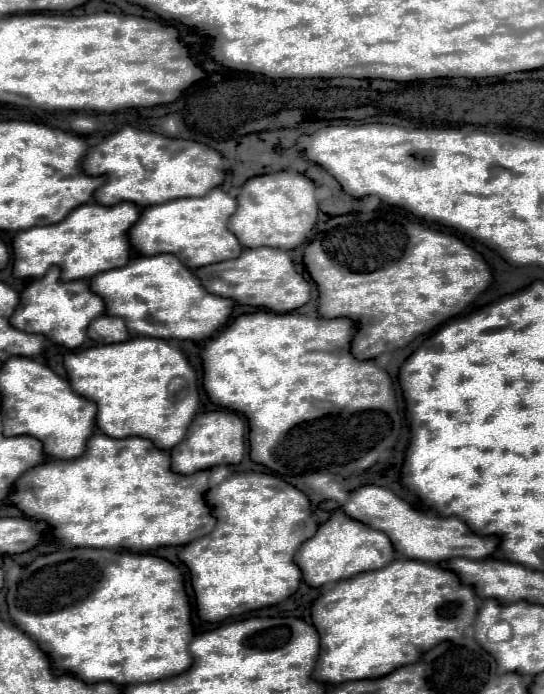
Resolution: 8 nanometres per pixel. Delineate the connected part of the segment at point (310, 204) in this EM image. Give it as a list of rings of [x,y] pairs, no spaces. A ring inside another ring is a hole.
[[[279,171],[249,179],[237,195],[237,211],[229,219],[231,233],[243,247],[277,247],[295,249],[305,243],[317,221],[315,185],[301,173]]]

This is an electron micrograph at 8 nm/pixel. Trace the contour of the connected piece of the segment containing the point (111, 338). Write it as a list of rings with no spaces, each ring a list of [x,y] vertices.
[[[101,315],[87,327],[87,335],[97,343],[119,343],[127,341],[129,333],[125,327],[125,321],[121,317]]]

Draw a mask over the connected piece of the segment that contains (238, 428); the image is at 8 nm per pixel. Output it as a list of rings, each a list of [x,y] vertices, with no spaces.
[[[207,411],[199,413],[187,429],[185,439],[171,449],[171,471],[179,475],[191,475],[217,465],[237,465],[245,451],[245,421],[231,411]]]

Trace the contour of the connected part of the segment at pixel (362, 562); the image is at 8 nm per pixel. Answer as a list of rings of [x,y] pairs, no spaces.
[[[337,511],[325,521],[317,533],[307,539],[299,551],[295,553],[293,561],[303,573],[303,581],[309,587],[321,587],[325,583],[349,579],[363,571],[375,571],[383,565],[389,565],[395,559],[395,551],[391,549],[391,541],[387,541],[385,533],[379,533],[367,525],[359,525],[359,521],[351,521],[345,513]]]

